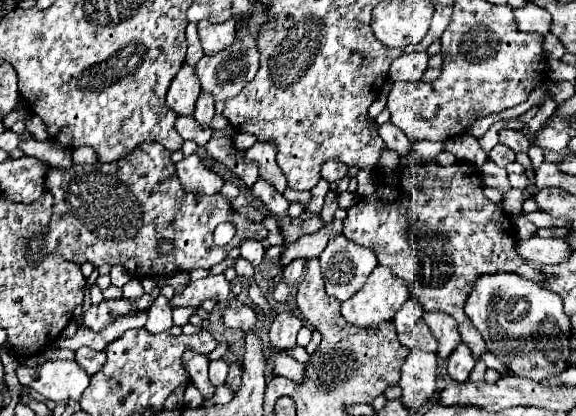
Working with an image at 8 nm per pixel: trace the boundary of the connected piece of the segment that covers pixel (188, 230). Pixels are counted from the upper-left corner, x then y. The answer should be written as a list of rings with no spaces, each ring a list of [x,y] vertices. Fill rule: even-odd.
[[[156,142],[140,144],[134,154],[114,164],[76,164],[66,170],[50,168],[46,190],[54,196],[54,208],[46,230],[32,236],[26,244],[26,254],[32,260],[62,254],[64,260],[76,264],[120,264],[138,278],[168,278],[178,272],[212,268],[242,240],[262,240],[268,234],[262,224],[240,216],[220,194],[194,196],[184,192],[174,174],[170,152]],[[220,222],[236,226],[232,244],[222,248],[212,240],[212,232]],[[160,238],[174,240],[174,254],[162,256],[156,252]]]

